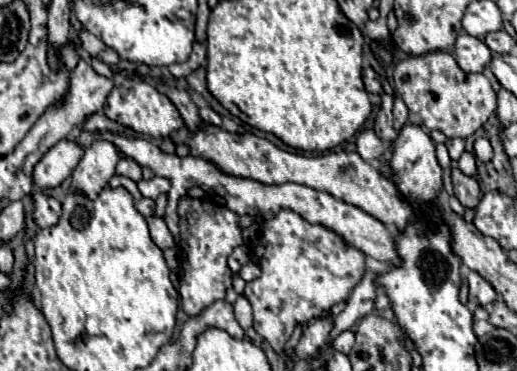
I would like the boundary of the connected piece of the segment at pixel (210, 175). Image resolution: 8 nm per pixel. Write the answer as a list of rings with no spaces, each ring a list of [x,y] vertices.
[[[81,132],[77,142],[81,146],[89,146],[93,140],[109,140],[113,142],[125,156],[133,158],[135,162],[139,162],[141,166],[149,166],[155,170],[157,176],[165,176],[171,180],[171,190],[167,194],[167,210],[165,210],[165,222],[170,232],[175,236],[175,245],[180,246],[179,237],[179,217],[177,215],[177,207],[179,198],[187,196],[187,190],[193,186],[205,188],[211,194],[217,194],[221,198],[225,198],[227,208],[233,210],[235,214],[243,216],[243,214],[251,214],[257,216],[261,214],[263,218],[273,218],[279,208],[291,208],[293,212],[301,214],[307,222],[311,224],[323,224],[327,228],[331,228],[333,232],[341,234],[343,240],[347,244],[353,244],[355,248],[363,250],[367,256],[385,262],[387,266],[401,266],[401,258],[397,254],[397,244],[395,244],[395,234],[387,230],[387,226],[383,222],[379,222],[377,218],[373,218],[371,214],[363,212],[357,206],[351,206],[347,202],[341,202],[337,198],[333,198],[329,192],[321,192],[321,190],[313,190],[309,186],[303,184],[293,184],[293,182],[285,182],[285,184],[261,184],[257,180],[249,180],[249,178],[235,178],[229,176],[225,172],[221,172],[215,164],[203,160],[203,158],[179,158],[177,154],[163,154],[159,150],[159,146],[147,138],[127,138],[123,134],[113,134],[113,132]]]

